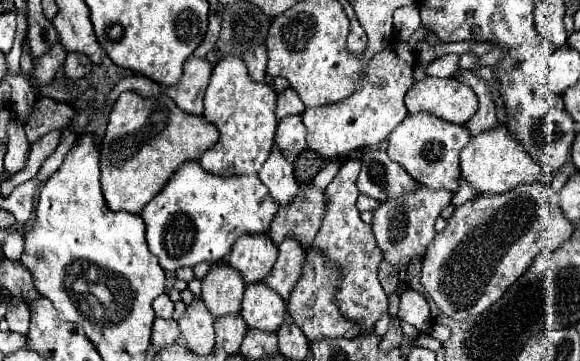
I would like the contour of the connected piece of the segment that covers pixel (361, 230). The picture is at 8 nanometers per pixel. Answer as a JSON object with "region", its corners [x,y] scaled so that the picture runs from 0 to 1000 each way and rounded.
{"region":[[[598,440],[588,457],[588,474],[581,490],[564,512],[564,596],[557,607],[557,623],[540,668],[543,684],[560,695],[578,740],[591,751],[591,773],[584,789],[584,856],[588,867],[619,895],[626,906],[626,922],[640,917],[647,906],[647,889],[657,878],[660,861],[667,861],[667,812],[660,806],[653,773],[650,773],[650,734],[660,717],[660,695],[650,679],[640,623],[622,612],[622,596],[612,573],[619,524],[616,524],[616,490],[622,474],[622,452],[616,440]]]}

